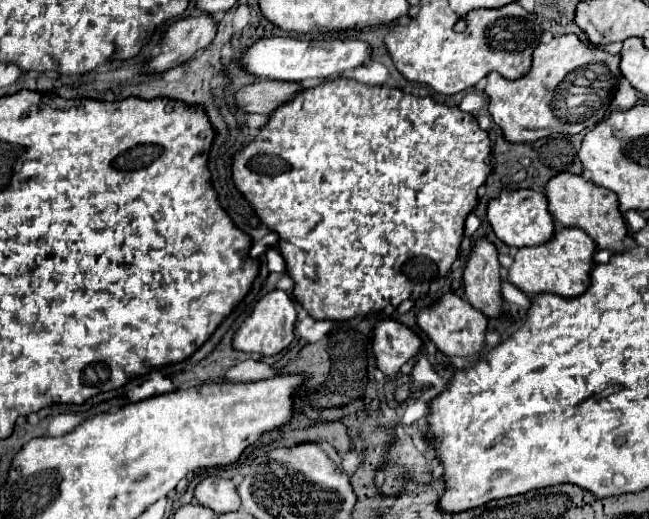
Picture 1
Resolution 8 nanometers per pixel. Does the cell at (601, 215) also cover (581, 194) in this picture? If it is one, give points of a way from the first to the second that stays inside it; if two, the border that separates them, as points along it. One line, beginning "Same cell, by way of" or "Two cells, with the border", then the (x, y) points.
Same cell, by way of (589, 222)

